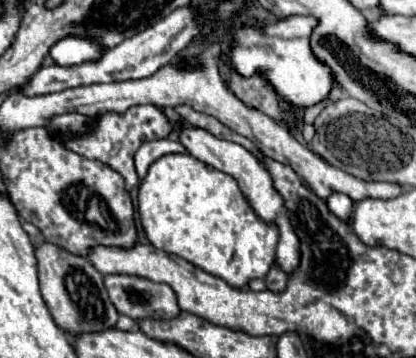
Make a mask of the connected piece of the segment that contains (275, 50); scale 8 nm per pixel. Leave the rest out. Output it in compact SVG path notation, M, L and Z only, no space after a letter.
M291 16L287 20L269 24L265 30L243 28L231 32L233 44L229 48L229 62L243 76L251 76L255 74L255 70L261 70L267 76L267 80L273 84L273 88L291 106L309 108L325 100L333 86L331 70L313 56L309 46L309 36L315 24L317 20L311 16Z

